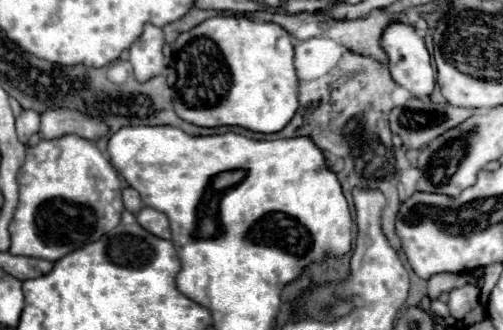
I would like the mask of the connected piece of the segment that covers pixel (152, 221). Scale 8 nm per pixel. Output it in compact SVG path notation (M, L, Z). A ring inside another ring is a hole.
M143 207L139 213L137 213L137 221L139 225L153 233L155 237L161 237L161 239L171 239L171 231L169 231L169 219L165 217L165 213L153 209L153 207Z

